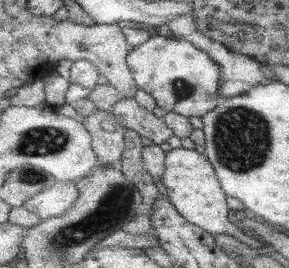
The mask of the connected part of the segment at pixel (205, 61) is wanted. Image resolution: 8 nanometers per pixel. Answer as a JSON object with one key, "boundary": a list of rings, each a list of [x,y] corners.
{"boundary":[[[152,32],[147,41],[130,51],[130,55],[126,56],[126,64],[132,70],[139,89],[151,95],[164,112],[177,112],[187,117],[198,116],[202,118],[207,112],[213,111],[218,106],[222,71],[220,71],[218,63],[212,60],[206,51],[196,48],[188,40],[158,36]]]}

